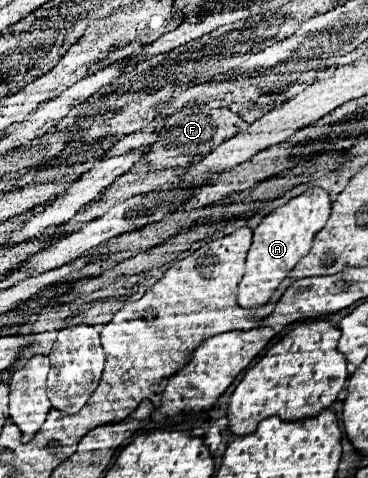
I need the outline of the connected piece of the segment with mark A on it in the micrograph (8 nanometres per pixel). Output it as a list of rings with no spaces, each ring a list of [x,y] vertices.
[[[308,188],[300,196],[290,198],[286,204],[278,206],[272,214],[264,216],[254,228],[252,246],[246,256],[246,272],[238,284],[238,304],[242,308],[262,306],[270,300],[272,292],[286,278],[286,274],[304,258],[312,248],[312,238],[324,228],[330,216],[330,196],[322,188]]]

